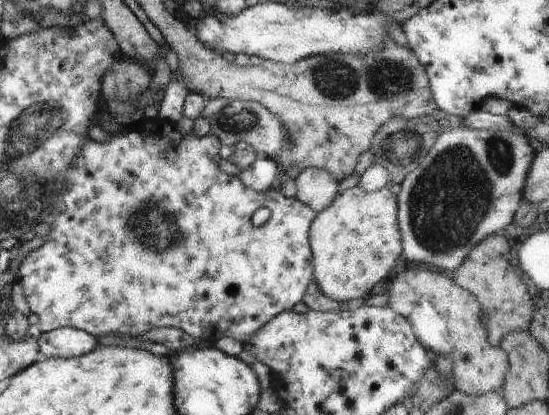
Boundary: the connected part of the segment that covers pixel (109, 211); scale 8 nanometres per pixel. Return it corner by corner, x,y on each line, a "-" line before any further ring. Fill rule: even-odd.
156,116
156,118
151,118
150,120
142,120
136,125
126,127
125,129
125,132
122,132
122,134
111,134
106,142
95,142
90,139
86,142
85,148
82,149
81,154
75,159
73,165
70,166
70,172
66,174
66,178
64,178
64,186
66,186
66,190
58,196
58,206
56,206
56,208
50,212
50,216
48,216
49,222
52,223
48,240
46,240
42,246
36,248
36,250
30,251
18,267
18,282
22,285
24,296
26,297
31,312
34,312
34,314
38,316
37,325
39,326
39,329
42,333
45,333
60,327
74,327
78,330
86,331
90,336
95,336
96,338
99,338
103,334
112,334
120,337
129,336
131,338
143,336
143,334
155,327
173,327
184,330
184,332
190,334
192,338
204,338
204,340
209,341
210,343
216,343
220,338
232,338
232,340
241,342
243,345
246,344
246,342
250,342
250,338
252,338
252,336
260,330
260,326
264,326
270,318
274,318
276,314
280,314
281,312
284,312
284,310
290,310
290,308
293,308
295,304
301,302
302,296
304,296
306,288
308,288
308,284
312,282
312,250
310,250
308,236
310,224
312,224
312,221
316,218
317,212
312,210
309,206
302,204
302,202
300,202
296,197
288,198
284,196
284,194
278,189
276,190
270,187
268,190
264,190
264,192
252,190
252,188
244,186
242,180
240,180
238,176
230,175
220,170
220,168
218,168
218,158
221,157
218,152
220,152
221,142
212,133
208,134
208,136
204,136
204,138
196,136
192,131
184,134
184,132
180,130
176,121
167,120
160,116
-
258,208
268,208
268,210
270,210
270,218
263,225
256,227
250,220

